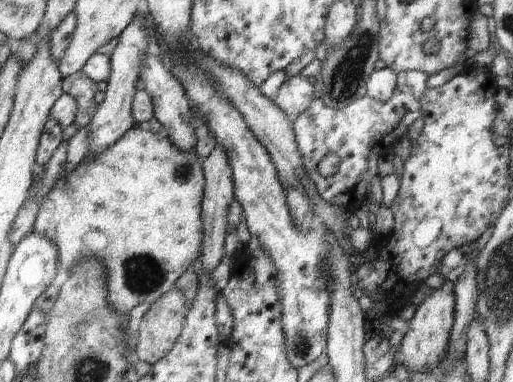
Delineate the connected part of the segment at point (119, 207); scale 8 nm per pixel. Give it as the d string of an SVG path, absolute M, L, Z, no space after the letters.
M132 127L124 136L121 136L113 146L109 146L105 152L99 152L97 156L91 154L86 156L80 165L69 173L66 177L62 173L58 182L51 188L51 191L40 202L40 210L34 222L33 231L37 232L39 236L47 236L49 240L53 240L53 244L57 246L57 260L59 264L70 271L81 262L82 259L97 260L103 268L105 268L105 290L107 294L107 302L111 304L111 308L115 312L119 312L121 316L129 316L131 310L143 302L152 303L172 290L175 282L188 270L190 265L199 256L201 256L201 246L203 246L203 196L205 178L202 170L202 160L194 153L185 153L179 151L162 133L153 134L150 131L144 131L140 127Z

